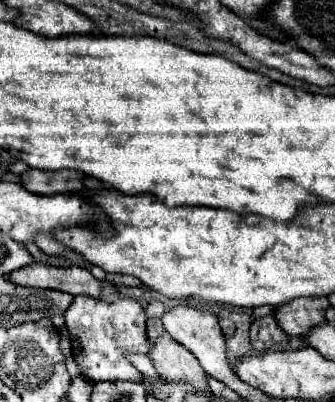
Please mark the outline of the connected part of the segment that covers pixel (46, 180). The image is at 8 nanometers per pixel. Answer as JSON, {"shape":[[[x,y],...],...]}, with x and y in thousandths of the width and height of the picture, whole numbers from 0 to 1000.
{"shape":[[[81,423],[63,433],[69,463],[99,473],[104,483],[200,483],[200,478],[242,478],[248,468],[248,428],[224,423]]]}

